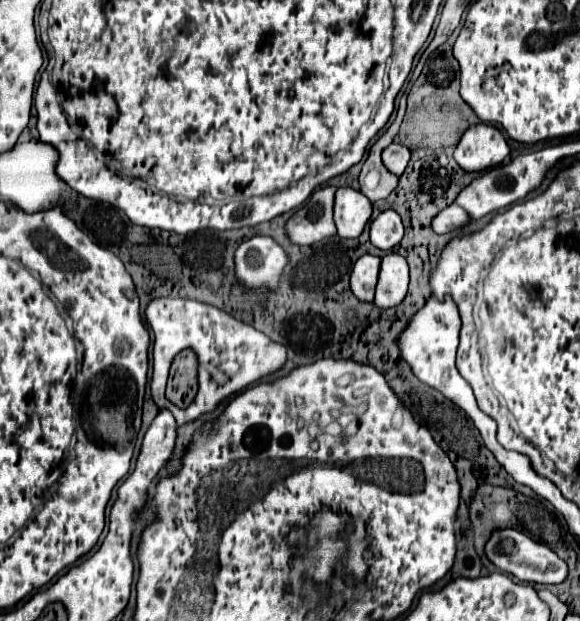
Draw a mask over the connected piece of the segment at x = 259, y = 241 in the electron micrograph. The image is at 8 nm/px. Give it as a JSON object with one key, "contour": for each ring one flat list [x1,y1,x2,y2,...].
{"contour":[[255,235,235,251,235,271,247,287,267,287,273,291,287,265,287,253,271,237]]}

